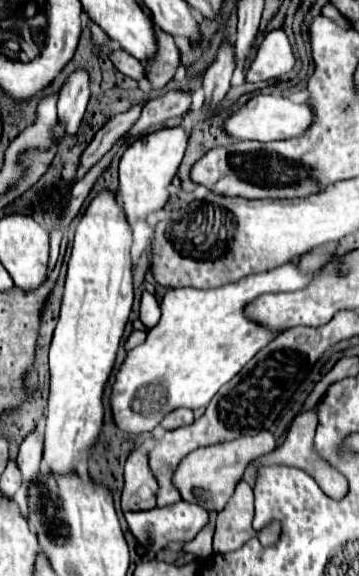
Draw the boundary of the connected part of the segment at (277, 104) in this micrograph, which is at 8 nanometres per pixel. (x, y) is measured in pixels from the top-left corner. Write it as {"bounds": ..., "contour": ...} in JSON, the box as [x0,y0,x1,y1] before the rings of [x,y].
{"bounds":[224,95,310,141],"contour":[[[254,95],[248,103],[244,103],[240,109],[228,115],[224,121],[224,131],[240,141],[254,139],[254,141],[276,141],[276,139],[288,139],[294,135],[300,135],[300,131],[306,131],[310,127],[310,107],[292,103],[284,97],[272,97],[272,95]]]}

